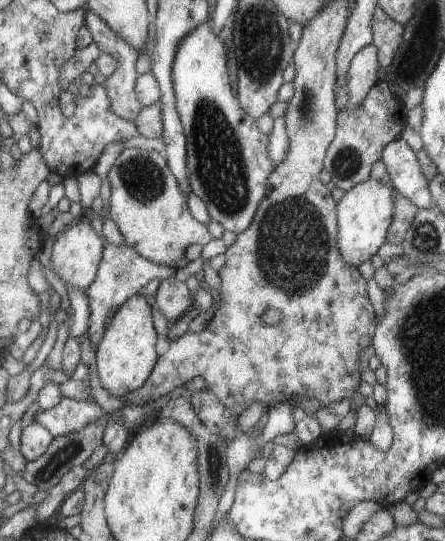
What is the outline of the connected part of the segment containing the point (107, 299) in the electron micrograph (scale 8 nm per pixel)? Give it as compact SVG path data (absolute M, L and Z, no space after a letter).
M108 242L106 244L103 260L100 262L97 278L94 283L86 290L88 304L90 304L90 322L88 322L88 338L92 343L92 348L97 351L98 342L102 340L102 334L106 332L106 326L110 323L112 316L118 312L126 300L129 300L144 290L147 284L158 278L160 280L175 277L177 270L168 266L155 264L146 258L142 258L132 246L116 246Z

